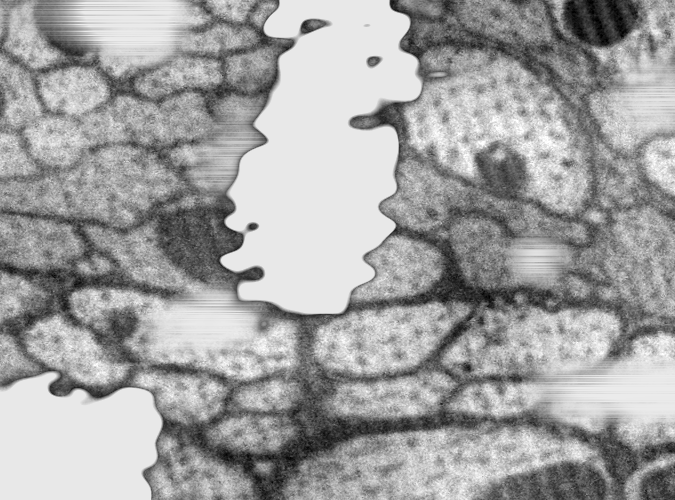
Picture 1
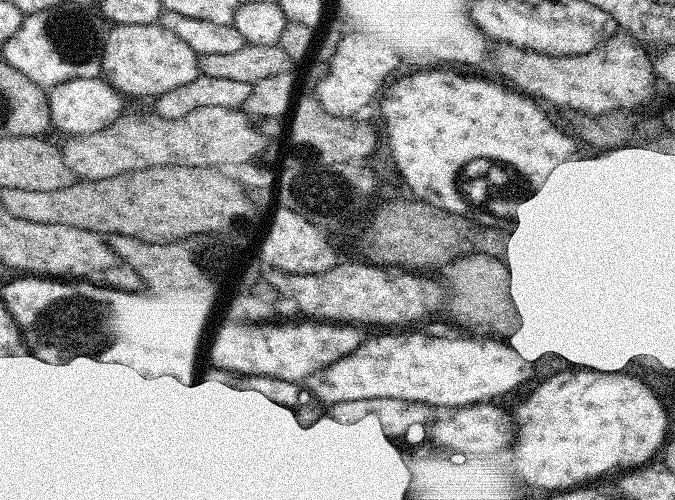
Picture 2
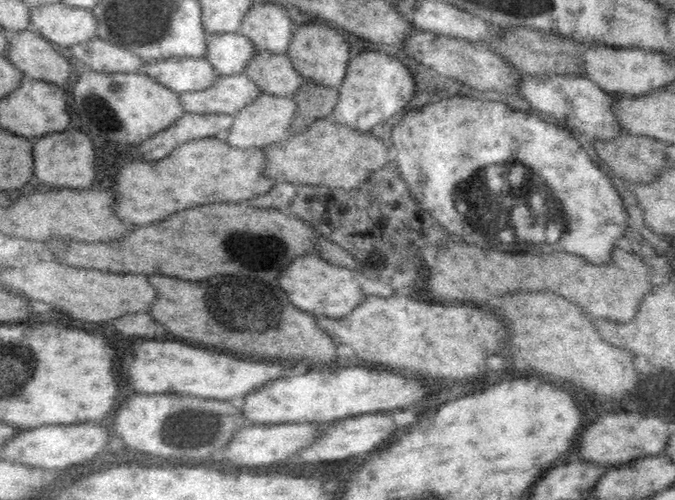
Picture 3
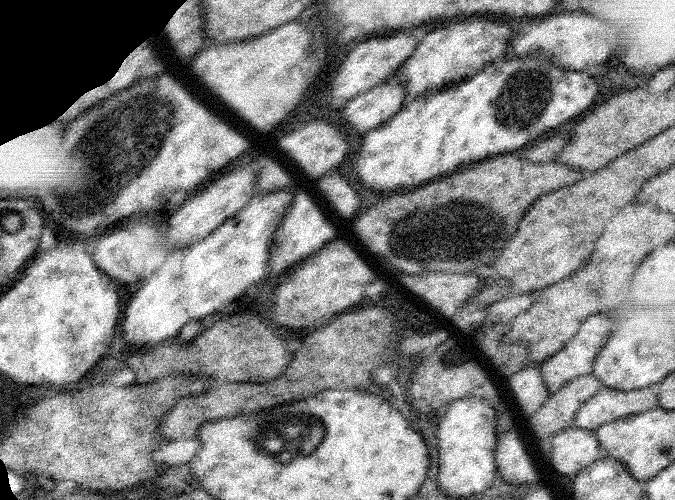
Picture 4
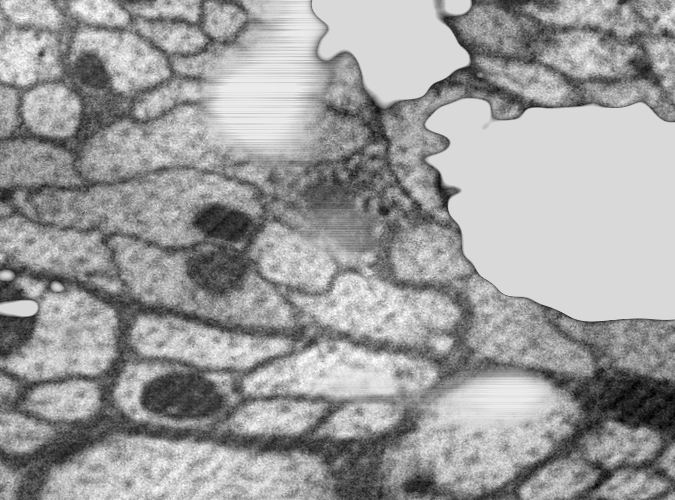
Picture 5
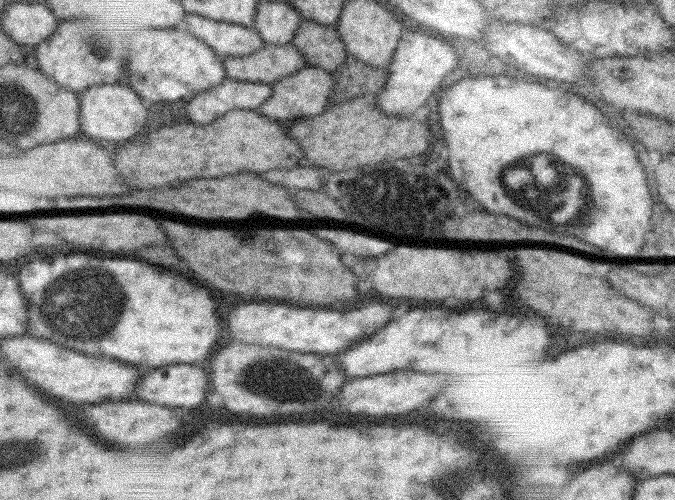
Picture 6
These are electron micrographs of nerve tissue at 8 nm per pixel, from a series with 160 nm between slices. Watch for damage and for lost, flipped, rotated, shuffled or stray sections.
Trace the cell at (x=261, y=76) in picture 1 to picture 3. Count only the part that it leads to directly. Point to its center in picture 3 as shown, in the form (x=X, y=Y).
(x=265, y=123)

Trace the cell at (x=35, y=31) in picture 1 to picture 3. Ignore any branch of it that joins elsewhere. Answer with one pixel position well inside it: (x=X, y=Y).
(x=38, y=109)

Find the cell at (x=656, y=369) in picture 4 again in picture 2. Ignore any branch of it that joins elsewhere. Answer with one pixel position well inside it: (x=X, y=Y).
(x=142, y=60)

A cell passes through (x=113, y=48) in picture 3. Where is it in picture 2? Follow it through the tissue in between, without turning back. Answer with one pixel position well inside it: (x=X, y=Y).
(x=127, y=1)

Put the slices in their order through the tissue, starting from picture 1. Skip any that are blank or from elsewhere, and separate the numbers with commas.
1, 4, 2, 6, 5, 3

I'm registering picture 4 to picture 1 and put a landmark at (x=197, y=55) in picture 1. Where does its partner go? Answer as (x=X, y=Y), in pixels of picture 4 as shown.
(x=586, y=380)

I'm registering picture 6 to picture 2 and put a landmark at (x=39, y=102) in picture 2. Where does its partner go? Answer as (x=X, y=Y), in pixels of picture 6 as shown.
(x=62, y=101)

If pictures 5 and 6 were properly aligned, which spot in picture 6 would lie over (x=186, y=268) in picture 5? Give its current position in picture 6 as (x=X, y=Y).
(x=257, y=246)

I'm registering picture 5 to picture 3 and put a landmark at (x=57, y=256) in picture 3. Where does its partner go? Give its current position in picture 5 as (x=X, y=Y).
(x=44, y=214)

